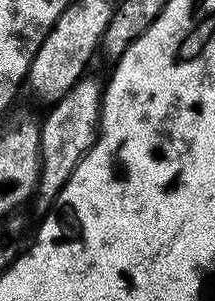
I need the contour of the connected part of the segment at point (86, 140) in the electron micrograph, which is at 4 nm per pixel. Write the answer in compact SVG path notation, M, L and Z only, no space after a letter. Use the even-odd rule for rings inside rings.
M92 74L82 76L63 98L52 105L45 120L40 121L41 133L39 146L41 147L41 177L37 183L35 205L38 213L44 214L52 209L58 194L71 178L75 166L79 166L82 158L88 154L95 141L101 123L101 101L103 99L102 81L97 81Z

